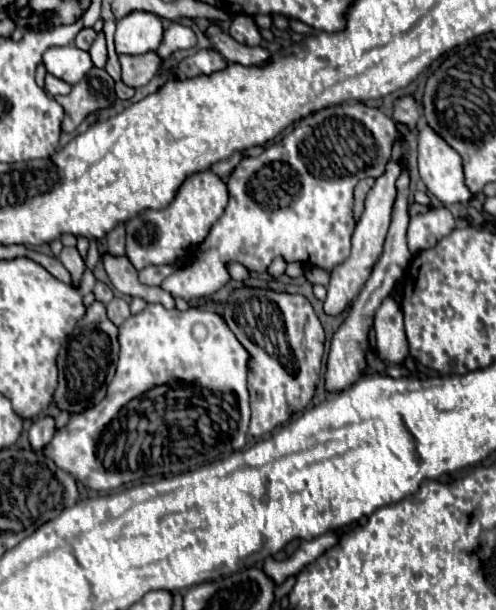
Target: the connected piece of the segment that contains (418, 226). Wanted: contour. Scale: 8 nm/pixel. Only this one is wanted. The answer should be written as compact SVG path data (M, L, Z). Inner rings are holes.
M446 207L432 209L428 213L416 215L408 225L408 249L412 255L434 247L442 237L454 229L454 217Z

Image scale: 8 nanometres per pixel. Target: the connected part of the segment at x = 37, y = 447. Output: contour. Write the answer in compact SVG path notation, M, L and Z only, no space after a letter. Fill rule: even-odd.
M42 417L42 419L36 419L30 427L30 433L28 433L28 439L30 439L30 445L32 449L38 453L42 451L54 437L56 433L56 427L54 427L54 419L52 417Z

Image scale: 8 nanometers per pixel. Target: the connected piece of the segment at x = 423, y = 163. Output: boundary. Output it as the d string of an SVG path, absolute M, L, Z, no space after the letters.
M428 125L422 127L418 135L418 169L424 185L428 187L428 193L434 195L444 205L468 203L474 199L474 193L464 183L464 169L460 155L440 135L434 135L434 131L430 131Z

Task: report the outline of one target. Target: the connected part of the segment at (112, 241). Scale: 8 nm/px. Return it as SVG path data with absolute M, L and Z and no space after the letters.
M118 225L114 231L110 231L108 239L108 253L110 255L124 255L124 243L126 243L126 233L124 225Z

